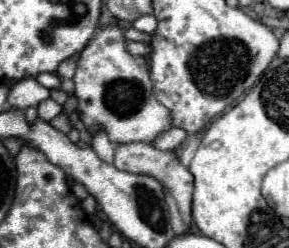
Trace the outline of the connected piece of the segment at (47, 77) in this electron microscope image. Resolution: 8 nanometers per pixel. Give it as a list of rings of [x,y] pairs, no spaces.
[[[41,73],[41,75],[37,75],[35,79],[37,79],[43,87],[47,87],[47,89],[57,89],[59,83],[61,83],[59,75],[55,75],[55,73]]]

